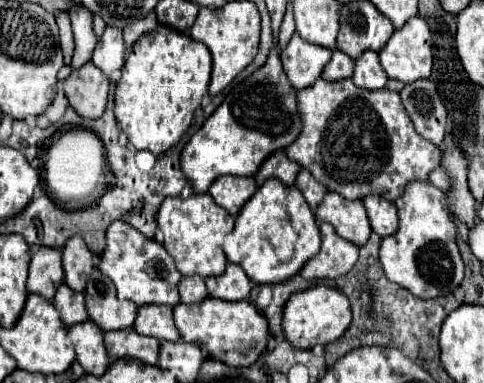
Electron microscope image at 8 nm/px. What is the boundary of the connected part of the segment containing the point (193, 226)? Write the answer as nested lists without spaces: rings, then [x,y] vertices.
[[[209,193],[191,195],[189,199],[167,197],[157,215],[159,229],[163,231],[163,247],[175,259],[177,271],[181,275],[221,275],[227,265],[227,257],[223,253],[223,237],[233,229],[235,217],[229,215],[223,207],[213,203]]]

